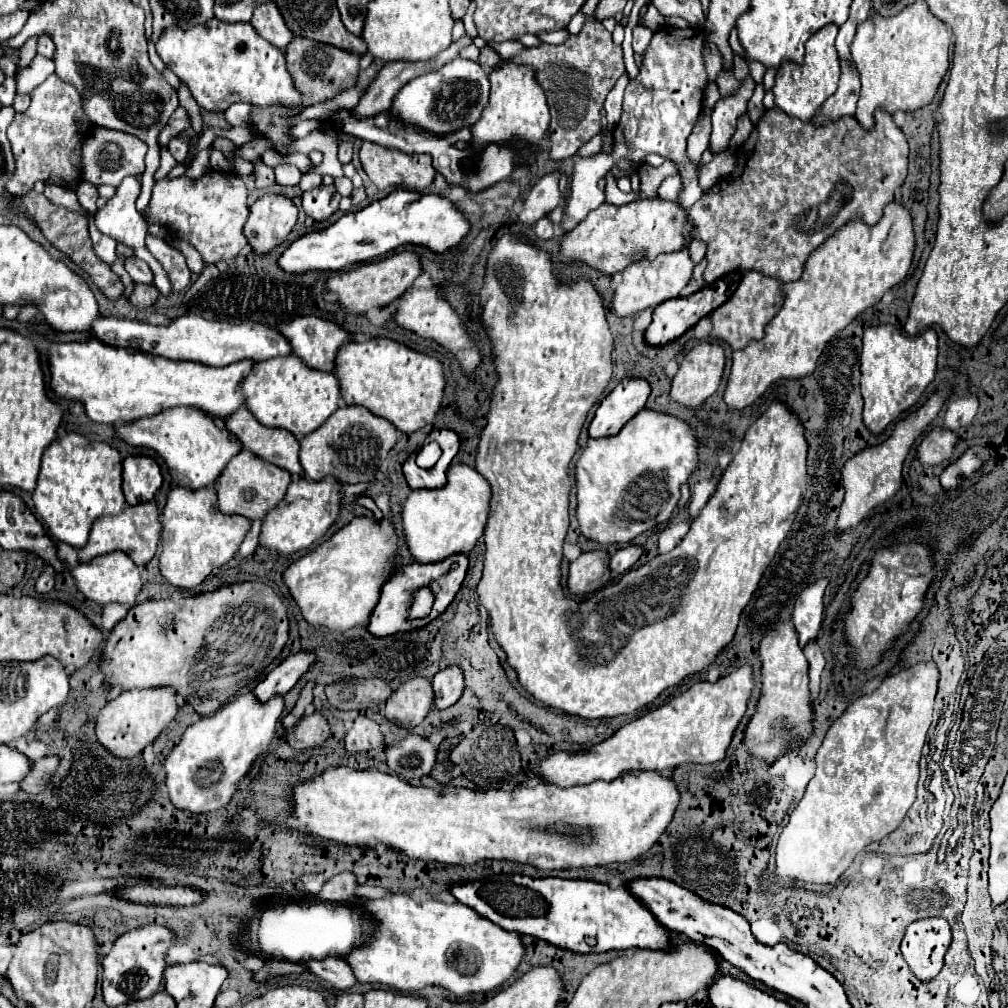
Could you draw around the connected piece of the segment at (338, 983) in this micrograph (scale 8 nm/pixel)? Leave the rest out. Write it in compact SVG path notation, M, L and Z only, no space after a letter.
M327 957L323 961L307 961L307 967L309 971L319 975L323 981L333 985L335 989L345 991L357 985L355 975L351 973L351 965L347 965L347 961L343 961L341 957Z

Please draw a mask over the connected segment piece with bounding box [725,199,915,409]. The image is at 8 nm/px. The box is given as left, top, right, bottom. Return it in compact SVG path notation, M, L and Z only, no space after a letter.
M893 199L891 203L887 203L883 217L875 225L867 225L861 217L847 221L847 225L837 229L837 233L827 237L811 253L801 279L781 285L785 297L777 315L767 323L765 337L759 341L751 341L745 349L739 349L733 353L733 367L731 367L731 375L729 375L729 383L725 391L725 403L731 409L743 409L751 405L759 395L763 395L773 381L811 375L829 339L839 329L847 327L861 311L879 303L885 291L897 285L907 275L913 263L913 253L915 253L913 217L911 217L911 211L899 199Z

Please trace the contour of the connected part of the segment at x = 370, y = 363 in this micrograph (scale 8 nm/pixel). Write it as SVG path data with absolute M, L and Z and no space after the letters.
M381 337L343 345L337 355L335 373L347 405L361 405L379 417L387 417L401 433L413 433L435 421L447 385L441 361Z

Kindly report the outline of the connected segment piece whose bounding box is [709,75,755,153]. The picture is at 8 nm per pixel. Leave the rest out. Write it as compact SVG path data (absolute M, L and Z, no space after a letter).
M747 75L741 83L739 89L727 97L721 97L715 103L713 109L713 133L711 133L711 141L709 141L709 149L713 153L721 153L731 135L735 133L735 125L737 125L737 117L743 115L747 111L747 101L751 99L755 89L755 81L751 79L751 75Z

